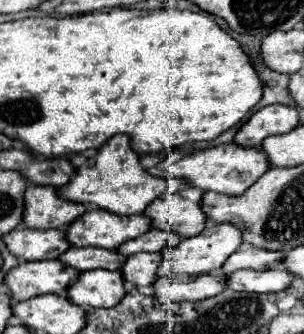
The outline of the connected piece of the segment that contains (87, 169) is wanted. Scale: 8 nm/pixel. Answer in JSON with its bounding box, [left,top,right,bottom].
[58,134,188,216]

